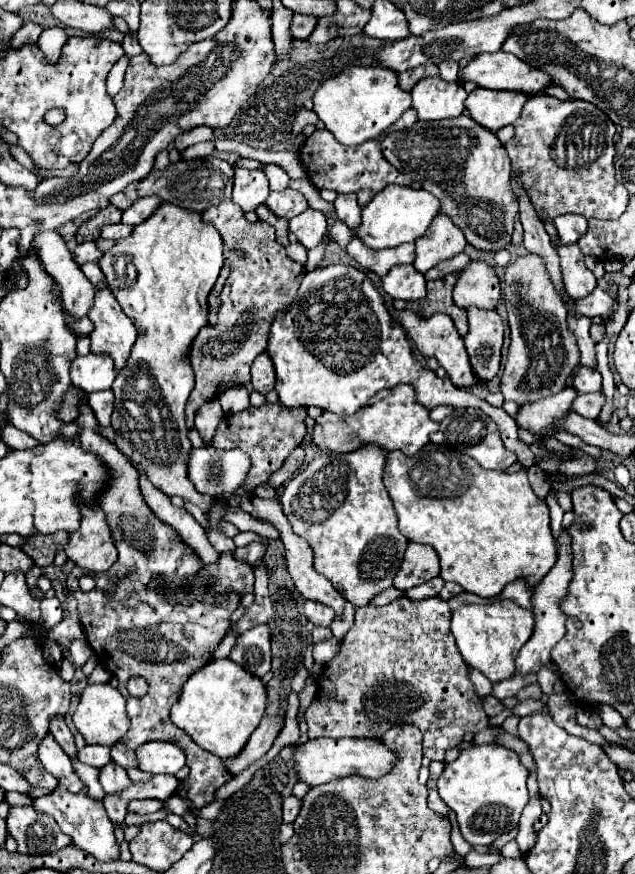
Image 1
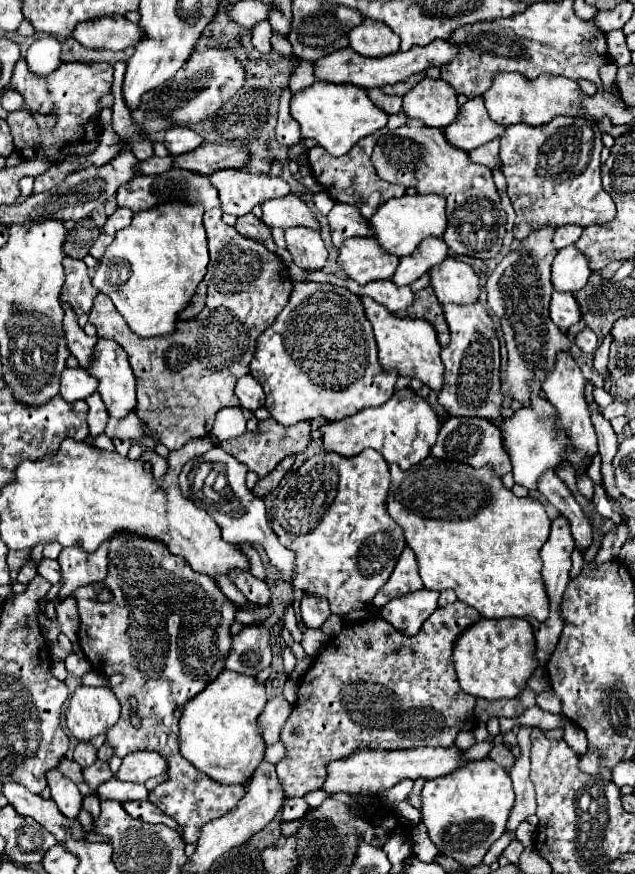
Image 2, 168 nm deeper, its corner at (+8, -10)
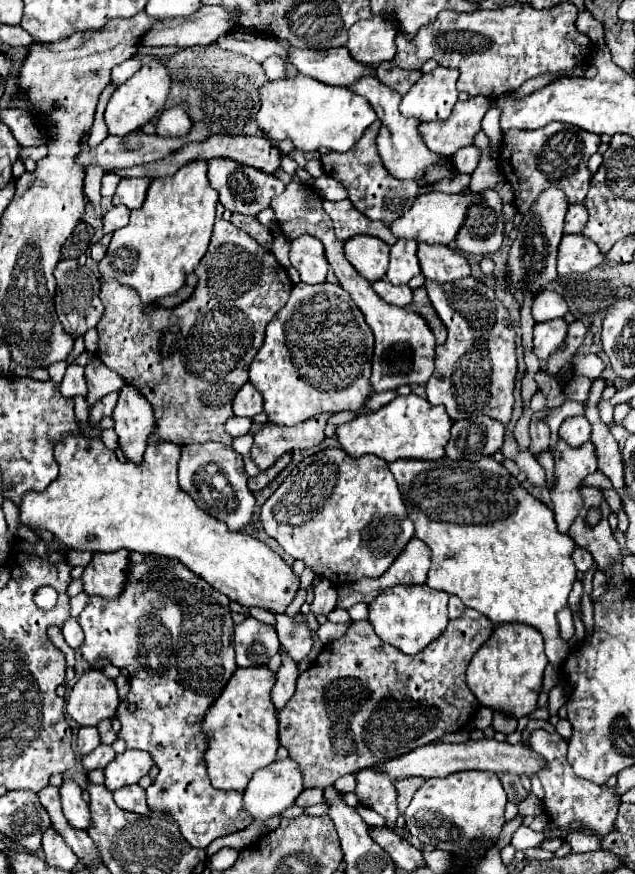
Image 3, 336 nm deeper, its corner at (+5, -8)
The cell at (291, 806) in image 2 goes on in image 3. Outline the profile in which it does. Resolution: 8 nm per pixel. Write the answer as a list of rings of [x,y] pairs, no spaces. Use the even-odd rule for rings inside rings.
[[[308,788],[308,790],[300,792],[300,796],[296,798],[296,806],[306,808],[306,806],[320,804],[322,800],[324,800],[324,790],[320,790],[320,788]]]

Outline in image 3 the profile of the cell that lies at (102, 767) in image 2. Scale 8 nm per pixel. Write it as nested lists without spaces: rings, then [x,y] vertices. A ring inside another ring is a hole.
[[[100,744],[94,752],[90,752],[90,754],[86,754],[84,758],[82,758],[82,764],[84,764],[84,770],[86,772],[92,772],[92,770],[98,770],[98,768],[106,768],[112,760],[114,760],[114,750],[112,750],[112,746],[104,746],[104,744]]]

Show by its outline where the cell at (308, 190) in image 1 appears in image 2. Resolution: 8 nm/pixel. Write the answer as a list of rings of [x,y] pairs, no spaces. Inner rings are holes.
[[[217,170],[209,176],[209,182],[219,192],[221,210],[233,216],[245,216],[257,204],[291,192],[281,176],[255,176],[243,170]]]

